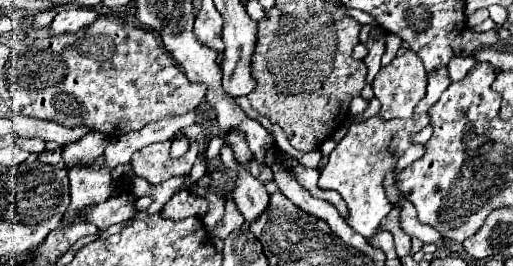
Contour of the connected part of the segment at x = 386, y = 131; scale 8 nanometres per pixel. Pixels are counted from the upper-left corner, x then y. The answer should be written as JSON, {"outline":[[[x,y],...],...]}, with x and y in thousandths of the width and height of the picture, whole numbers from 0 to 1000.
{"outline":[[[854,248],[854,263],[842,263],[834,278],[830,361],[807,406],[807,436],[803,444],[749,459],[741,436],[729,436],[729,444],[721,444],[713,459],[682,466],[678,504],[659,534],[659,549],[643,579],[643,602],[639,602],[635,632],[624,654],[624,707],[628,714],[655,714],[671,744],[671,759],[678,774],[674,835],[698,880],[706,880],[712,895],[721,895],[729,880],[729,865],[735,865],[739,853],[741,827],[764,789],[760,759],[752,752],[749,699],[745,699],[749,654],[760,632],[768,632],[776,594],[780,594],[780,579],[788,579],[803,549],[799,511],[838,466],[834,406],[846,398],[846,383],[854,383],[854,368],[862,361],[862,346],[877,316],[881,316],[881,301],[873,286],[873,256],[869,248]]]}

